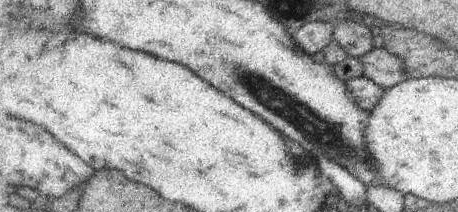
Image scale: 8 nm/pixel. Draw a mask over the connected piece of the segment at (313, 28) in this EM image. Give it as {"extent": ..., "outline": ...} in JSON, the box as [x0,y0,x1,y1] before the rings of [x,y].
{"extent":[292,21,335,56],"outline":[[[314,21],[302,26],[292,34],[298,46],[310,56],[328,48],[333,40],[335,26],[333,23]]]}

